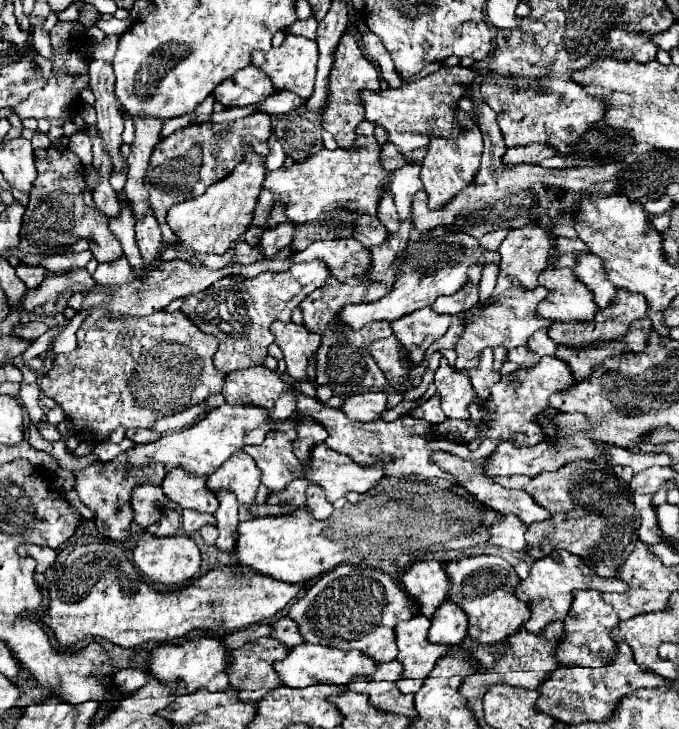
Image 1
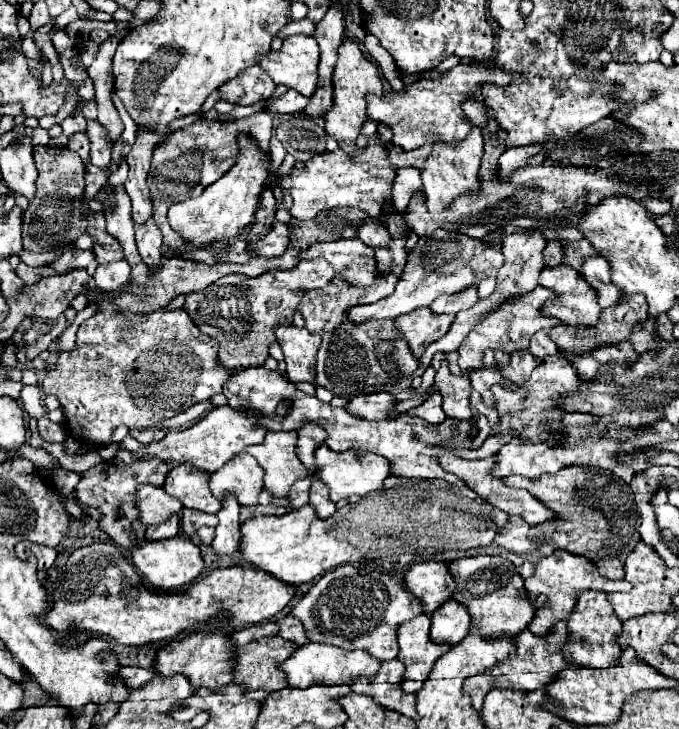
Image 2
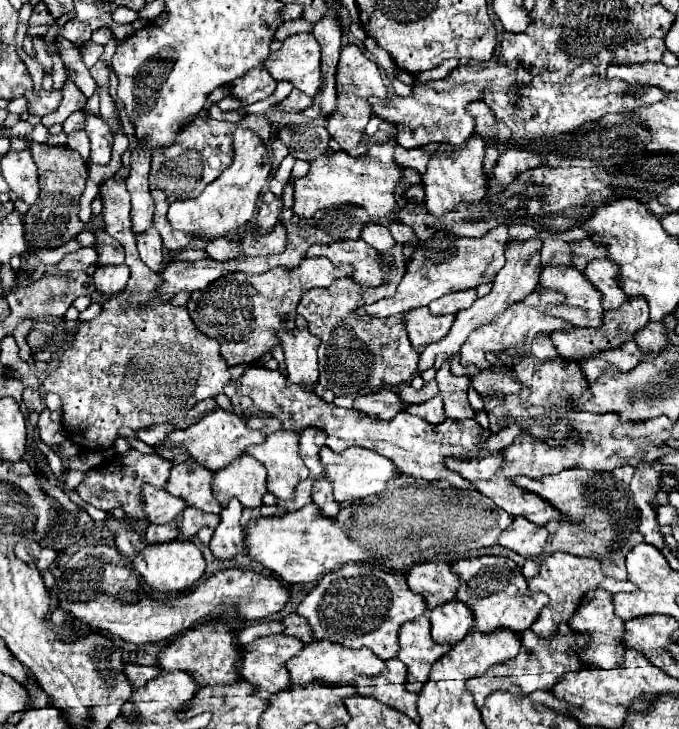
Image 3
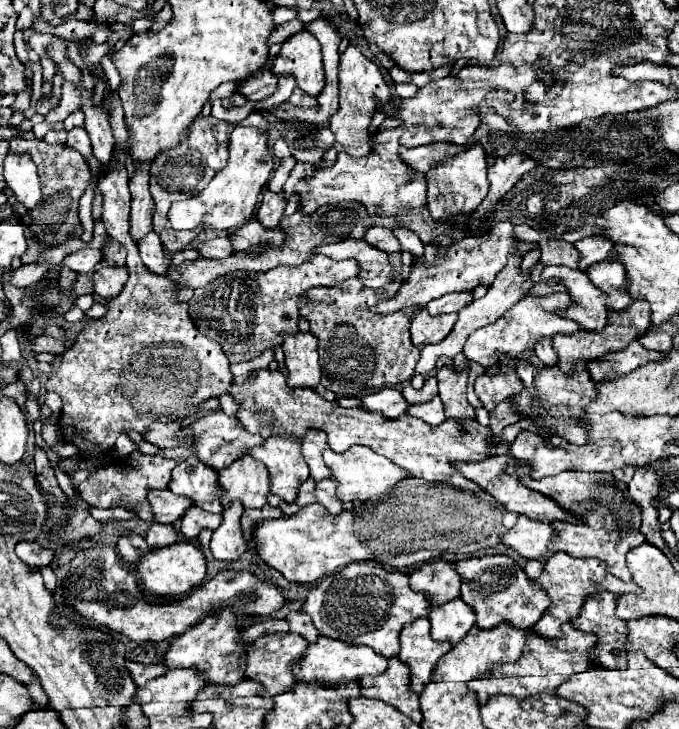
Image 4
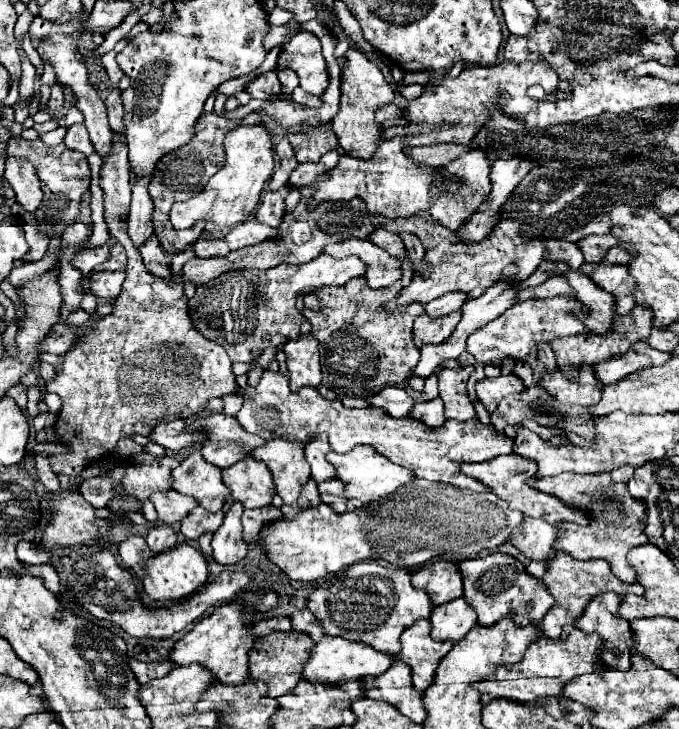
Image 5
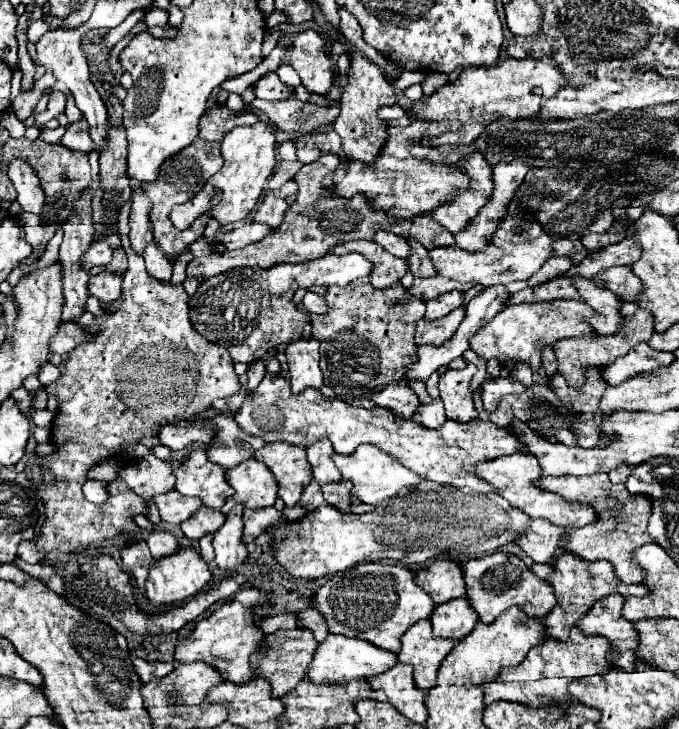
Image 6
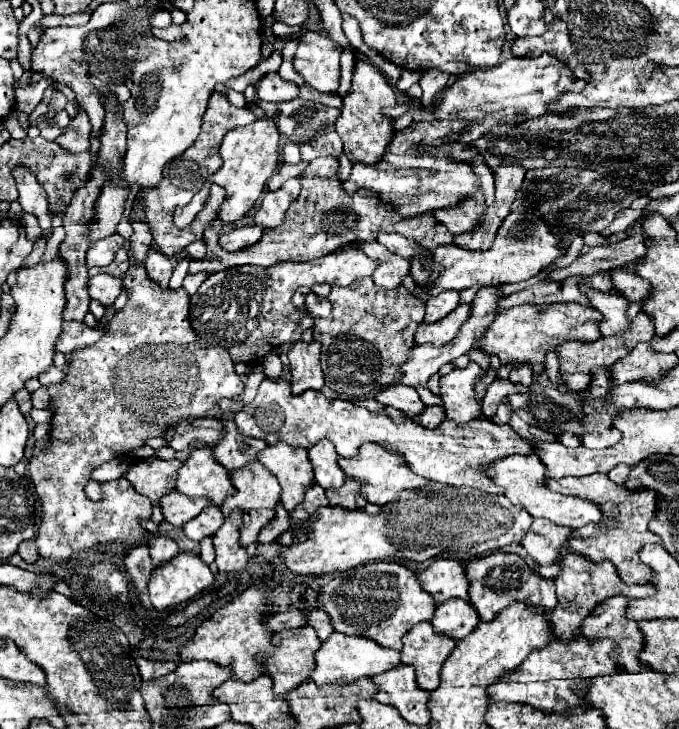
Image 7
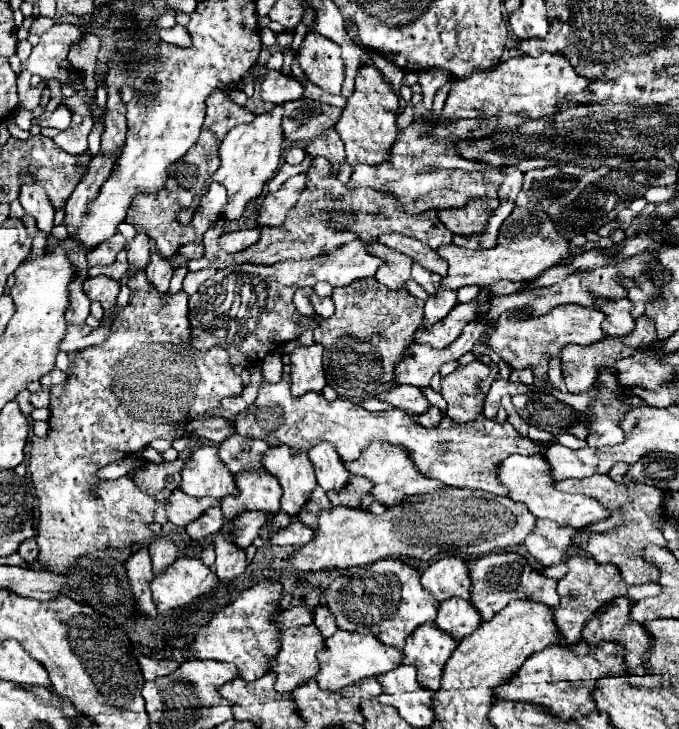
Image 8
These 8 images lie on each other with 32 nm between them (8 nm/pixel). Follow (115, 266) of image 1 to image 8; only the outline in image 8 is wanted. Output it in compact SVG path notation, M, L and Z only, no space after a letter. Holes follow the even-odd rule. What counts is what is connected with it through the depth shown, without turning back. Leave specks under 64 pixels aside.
M96 276L96 278L88 278L84 282L84 292L92 302L100 302L104 310L110 310L116 306L116 296L118 296L120 284L112 278L106 276Z

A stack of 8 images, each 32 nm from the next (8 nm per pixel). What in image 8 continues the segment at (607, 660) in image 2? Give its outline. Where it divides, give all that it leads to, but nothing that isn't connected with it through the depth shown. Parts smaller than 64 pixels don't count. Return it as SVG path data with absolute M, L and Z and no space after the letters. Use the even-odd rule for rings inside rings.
M622 596L622 598L616 598L612 600L608 606L604 606L604 614L600 612L596 618L592 618L582 636L588 644L596 646L596 644L604 644L604 642L616 642L616 644L622 644L624 646L624 658L626 658L626 664L628 664L628 672L630 674L644 674L646 672L646 664L642 660L642 656L652 648L652 636L642 628L642 624L630 620L630 608L632 608L632 600L628 596Z

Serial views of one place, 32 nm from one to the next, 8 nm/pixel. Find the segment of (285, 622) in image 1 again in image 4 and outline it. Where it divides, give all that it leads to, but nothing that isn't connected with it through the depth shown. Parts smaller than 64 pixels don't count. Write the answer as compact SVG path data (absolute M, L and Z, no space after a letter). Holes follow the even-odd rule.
M290 612L286 616L286 620L290 622L290 632L304 636L308 642L316 642L320 638L318 628L312 624L312 618L306 612Z

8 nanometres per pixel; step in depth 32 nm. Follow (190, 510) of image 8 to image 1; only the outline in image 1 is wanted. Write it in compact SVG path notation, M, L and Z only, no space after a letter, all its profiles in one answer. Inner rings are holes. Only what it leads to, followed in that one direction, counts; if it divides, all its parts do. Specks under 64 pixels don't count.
M140 484L132 492L132 508L134 520L146 528L150 524L156 524L156 520L160 520L166 510L178 510L180 506L168 500L168 496L164 496L160 486Z

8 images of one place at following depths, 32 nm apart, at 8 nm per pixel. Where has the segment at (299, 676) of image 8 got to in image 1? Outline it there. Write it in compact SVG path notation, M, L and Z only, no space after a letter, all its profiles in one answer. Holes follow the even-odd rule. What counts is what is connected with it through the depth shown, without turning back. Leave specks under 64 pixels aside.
M258 638L254 642L248 642L236 650L230 652L230 666L228 666L228 676L230 676L230 684L236 688L248 688L248 690L240 690L238 696L240 700L250 700L250 702L260 702L264 698L264 690L270 692L270 688L280 688L284 684L280 684L280 676L276 676L276 670L272 668L272 664L276 660L284 660L284 656L288 654L288 646L280 644L280 640L276 638ZM256 688L264 688L264 690L256 690Z

